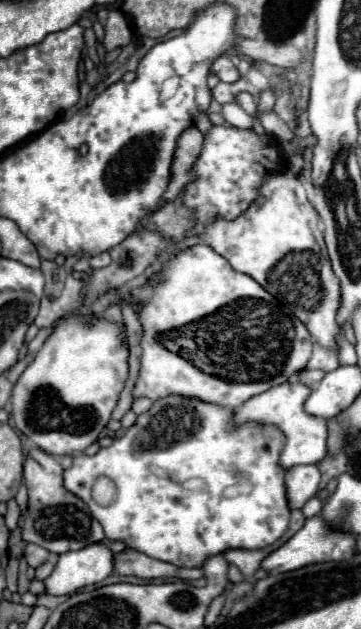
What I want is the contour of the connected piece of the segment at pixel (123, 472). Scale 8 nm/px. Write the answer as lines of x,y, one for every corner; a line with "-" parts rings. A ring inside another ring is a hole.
169,396
157,400
151,410
141,414
139,420
121,438
115,438
111,446
101,448
95,456
77,454
71,468
63,472
65,488
81,498
95,518
99,516
107,540
121,540
133,550
141,550
151,558
175,566
201,568
205,560
231,548
255,550
271,546
283,536
289,524
289,506
283,484
285,470
277,466
283,438
273,426
235,428
231,416
233,410
197,402
195,398
-
195,434
209,434
209,452
207,448
203,450
-
97,476
115,482
117,498
107,506
101,506
91,498
91,486

